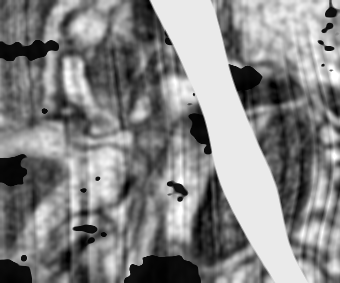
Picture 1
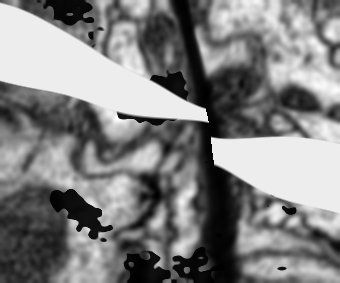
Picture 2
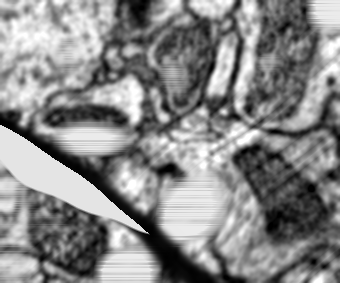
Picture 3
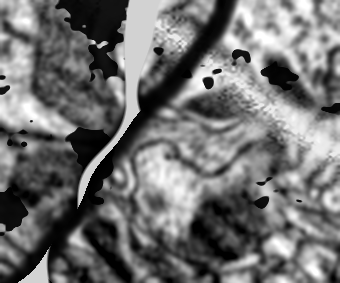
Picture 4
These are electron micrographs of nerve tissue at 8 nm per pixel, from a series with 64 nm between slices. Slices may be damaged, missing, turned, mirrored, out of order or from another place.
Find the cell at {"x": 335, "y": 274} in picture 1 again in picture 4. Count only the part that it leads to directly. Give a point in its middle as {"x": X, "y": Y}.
{"x": 316, "y": 259}

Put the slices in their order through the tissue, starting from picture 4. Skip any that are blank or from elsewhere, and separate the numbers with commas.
4, 3, 1, 2

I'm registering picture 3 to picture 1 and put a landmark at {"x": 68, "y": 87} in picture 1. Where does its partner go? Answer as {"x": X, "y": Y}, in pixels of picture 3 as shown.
{"x": 225, "y": 85}

